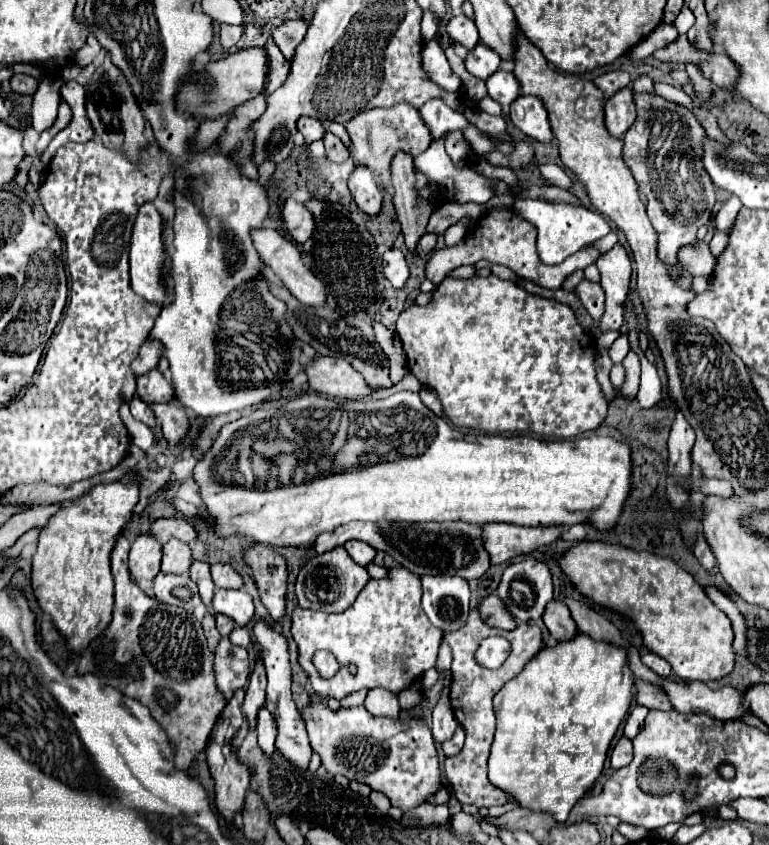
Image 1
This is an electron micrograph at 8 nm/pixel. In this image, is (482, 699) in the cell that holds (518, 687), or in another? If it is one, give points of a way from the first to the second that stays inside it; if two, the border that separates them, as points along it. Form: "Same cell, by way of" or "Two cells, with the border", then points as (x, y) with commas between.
Two cells, with the border (490, 753), (497, 725), (493, 708), (493, 700), (496, 693), (499, 693), (510, 679), (519, 675), (520, 671), (524, 669), (524, 665), (545, 645)

